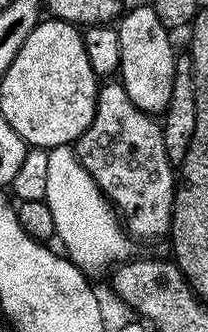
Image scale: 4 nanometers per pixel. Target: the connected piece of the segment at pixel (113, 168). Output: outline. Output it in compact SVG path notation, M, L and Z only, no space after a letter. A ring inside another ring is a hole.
M106 81L99 86L92 125L88 125L88 129L78 138L76 150L80 165L88 169L92 181L96 181L98 188L116 208L127 232L135 240L158 239L161 235L163 238L169 232L176 167L164 149L161 122L132 103L132 97L128 97L122 82Z

